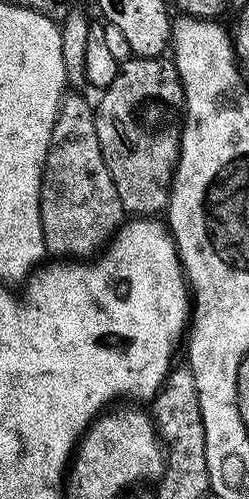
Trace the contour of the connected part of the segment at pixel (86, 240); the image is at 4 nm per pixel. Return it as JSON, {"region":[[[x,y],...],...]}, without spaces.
{"region":[[[70,91],[61,98],[55,126],[51,130],[51,142],[45,155],[45,169],[41,172],[39,206],[46,253],[53,258],[72,258],[81,262],[98,255],[112,240],[123,223],[123,209],[115,190],[115,182],[107,170],[107,162],[103,162],[94,105],[88,104],[77,92],[80,91]]]}

